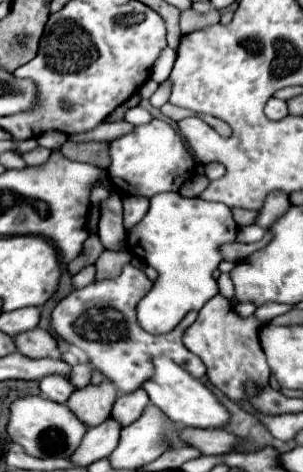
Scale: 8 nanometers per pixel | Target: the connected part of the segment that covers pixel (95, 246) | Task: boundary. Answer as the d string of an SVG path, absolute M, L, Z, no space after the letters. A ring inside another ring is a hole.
M91 235L91 237L85 241L85 245L83 245L83 253L81 253L75 261L71 261L71 263L67 265L67 273L73 277L75 273L79 273L79 269L81 269L81 267L91 265L91 263L99 257L99 253L101 253L101 251L103 251L101 241L97 239L97 235Z

